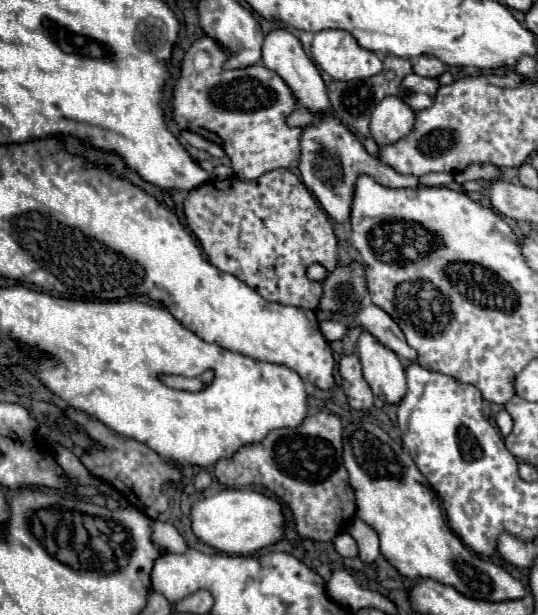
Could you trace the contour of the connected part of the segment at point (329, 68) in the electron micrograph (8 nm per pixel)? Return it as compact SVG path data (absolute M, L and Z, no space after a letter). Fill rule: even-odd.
M322 30L314 34L312 58L316 66L334 80L362 80L382 72L380 58L358 46L352 34L344 30Z

